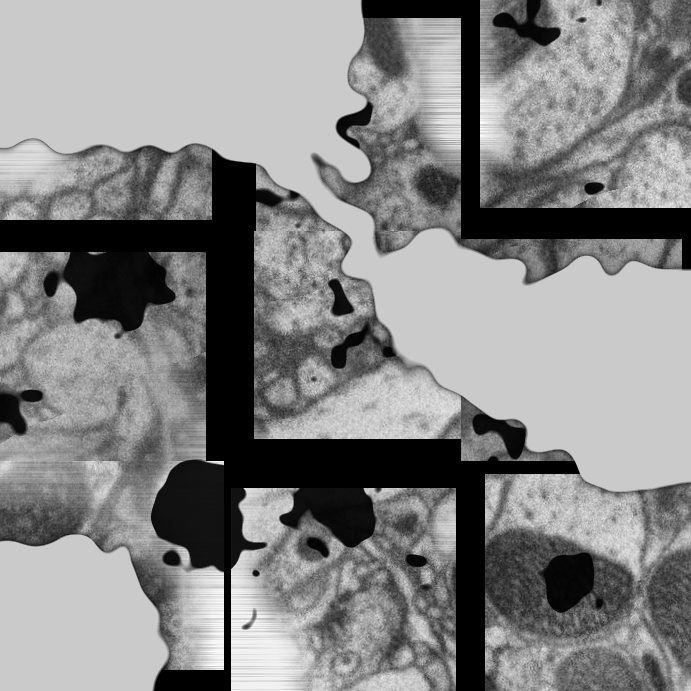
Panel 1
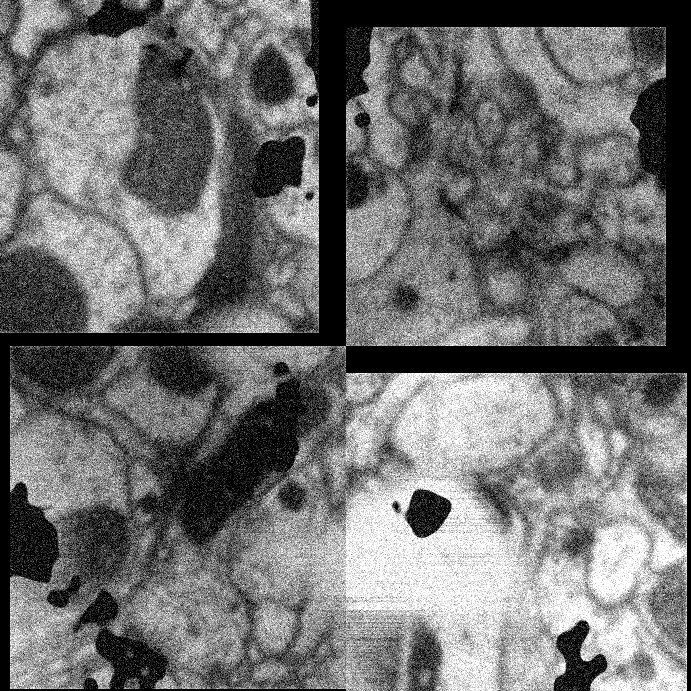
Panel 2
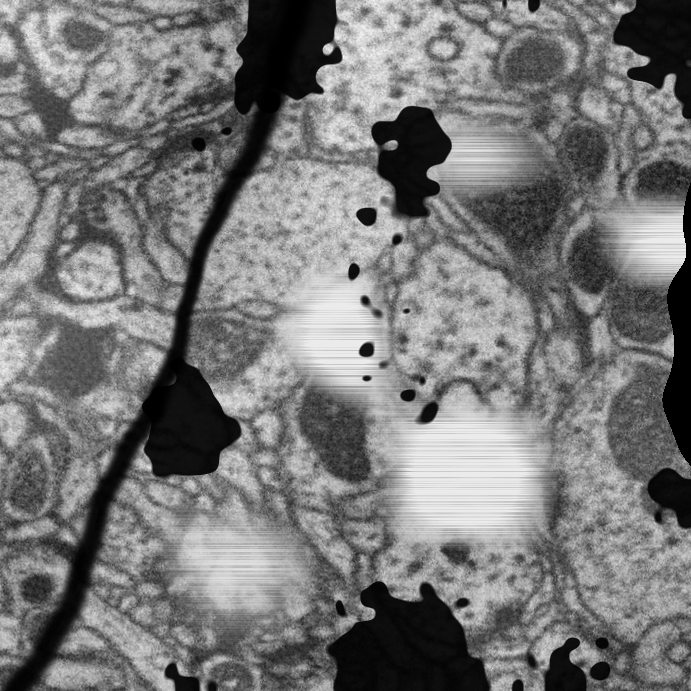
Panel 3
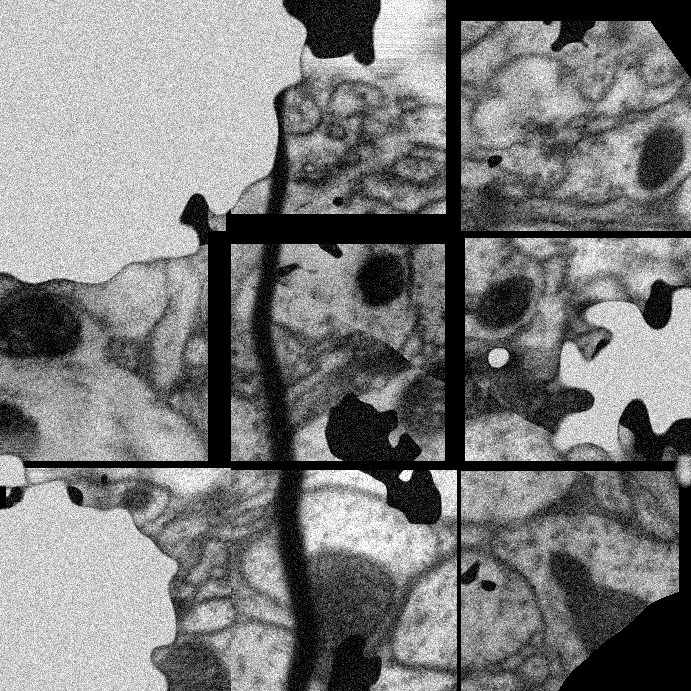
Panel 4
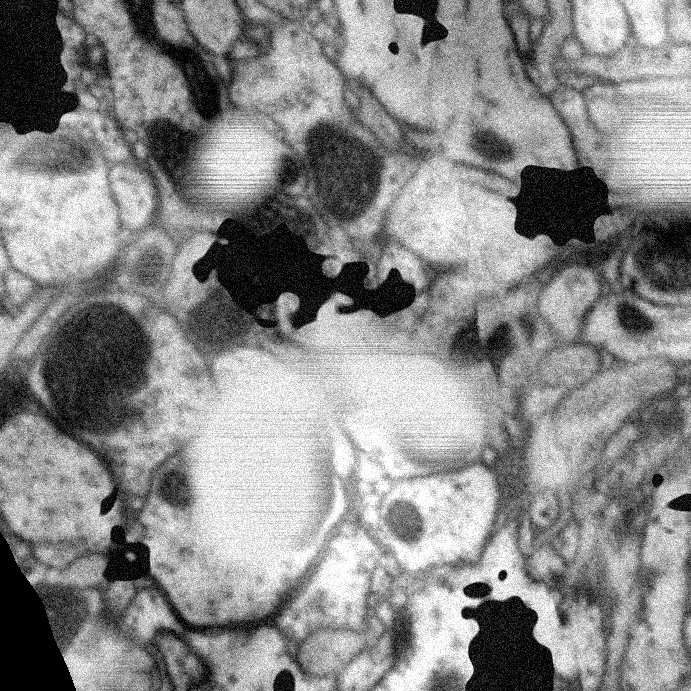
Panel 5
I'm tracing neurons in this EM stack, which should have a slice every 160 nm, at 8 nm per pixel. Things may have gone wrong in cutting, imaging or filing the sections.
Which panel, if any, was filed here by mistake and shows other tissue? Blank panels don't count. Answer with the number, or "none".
3

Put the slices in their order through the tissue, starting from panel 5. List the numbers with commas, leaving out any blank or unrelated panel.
5, 2, 4, 1

